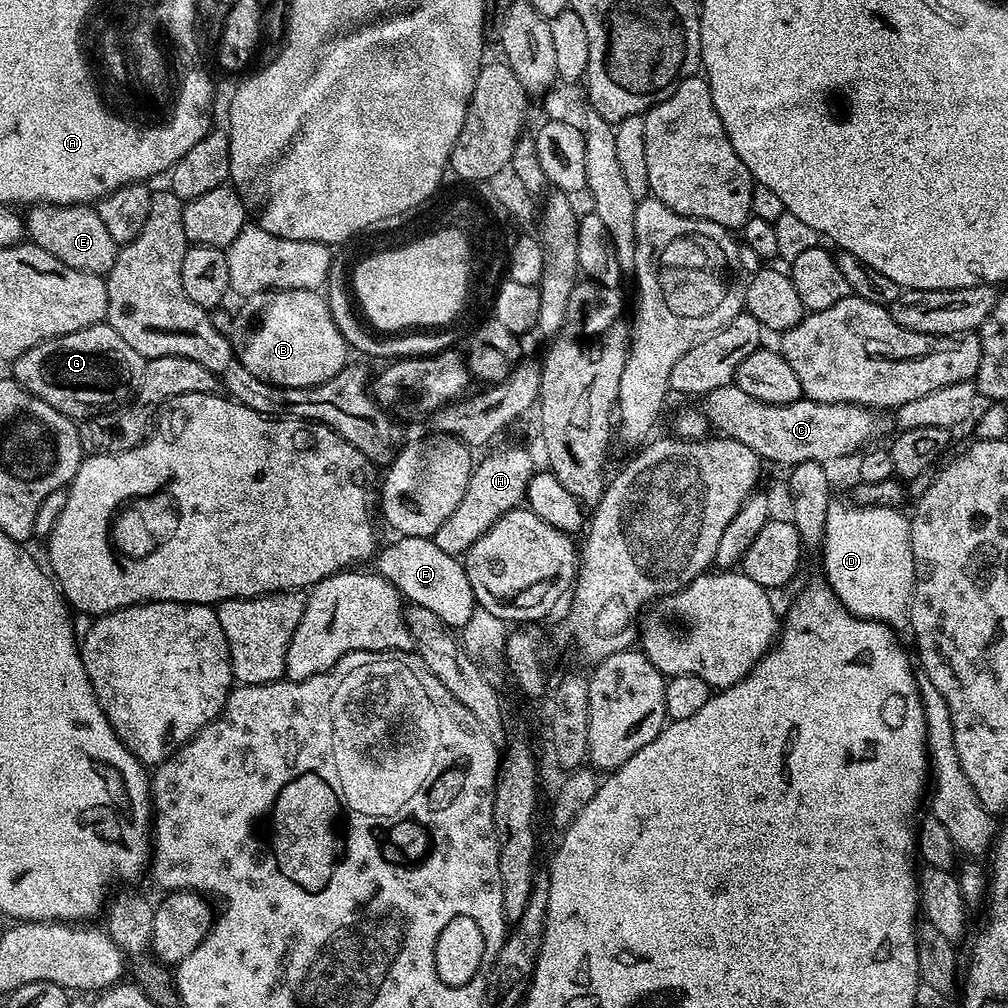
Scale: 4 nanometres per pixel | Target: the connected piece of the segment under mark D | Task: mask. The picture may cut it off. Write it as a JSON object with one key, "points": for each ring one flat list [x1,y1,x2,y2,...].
{"points":[[833,502,828,505,824,523,824,576,833,594,855,616,863,620,881,620,900,630,912,611,912,592,916,588,916,563,912,549,912,525,900,508,863,508,861,504]]}

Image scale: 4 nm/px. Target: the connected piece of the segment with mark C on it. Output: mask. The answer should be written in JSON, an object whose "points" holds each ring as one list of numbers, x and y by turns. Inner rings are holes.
{"points":[[735,383,722,386,703,397,702,411,709,425,720,431,717,433,721,437,750,446,761,461,768,463,769,460,772,464,785,466,811,460,827,465,828,460,855,457,861,449,875,441,872,439,880,428,880,420,876,417,879,415,871,408,855,404,819,404,807,398,796,400,793,404,767,404,758,398,750,398,750,394,744,393]]}

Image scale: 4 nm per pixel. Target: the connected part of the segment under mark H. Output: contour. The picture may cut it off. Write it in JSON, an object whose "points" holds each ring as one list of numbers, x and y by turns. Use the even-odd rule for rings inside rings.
{"points":[[512,444,509,448,500,448,489,456,484,456,475,461,470,475,464,481,464,493,454,506,454,514,438,526,435,534,435,542,443,553,457,558,463,557,464,553,474,546,484,534,505,512,521,507,525,503,528,483,538,471,538,465,532,461,532,456,520,444]]}

